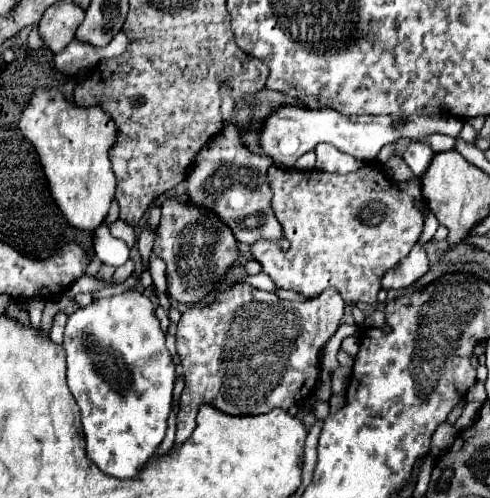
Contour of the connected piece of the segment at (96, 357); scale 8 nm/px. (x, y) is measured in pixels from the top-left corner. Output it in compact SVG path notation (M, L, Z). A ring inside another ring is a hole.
M126 291L80 307L68 315L64 349L68 357L68 387L82 413L86 455L108 475L120 479L136 477L164 439L176 377L172 357L164 345L164 333L154 317L154 303L140 291Z

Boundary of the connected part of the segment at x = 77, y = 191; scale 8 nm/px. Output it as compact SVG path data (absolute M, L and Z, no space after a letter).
M38 89L24 109L18 129L36 147L50 193L66 221L78 229L94 231L106 219L116 187L108 157L108 149L116 141L112 119L98 107L82 109L68 103L58 91Z

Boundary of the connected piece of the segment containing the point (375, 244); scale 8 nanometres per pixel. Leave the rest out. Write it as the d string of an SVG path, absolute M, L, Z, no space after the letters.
M368 161L358 171L346 175L326 173L320 169L280 169L272 165L268 169L268 181L274 191L274 213L284 227L290 247L280 249L268 241L254 243L252 255L262 265L262 271L270 275L278 287L306 297L318 297L324 289L332 287L342 293L346 303L376 303L380 277L410 253L422 233L426 213L414 203L422 199L420 179L414 177L410 181L394 181L384 173L378 161Z

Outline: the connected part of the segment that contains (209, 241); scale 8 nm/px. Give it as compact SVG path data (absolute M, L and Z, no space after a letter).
M170 197L162 205L154 253L166 263L168 297L190 307L202 303L210 293L218 291L218 285L240 257L232 229L214 211L198 207L192 201L182 201L180 197Z

